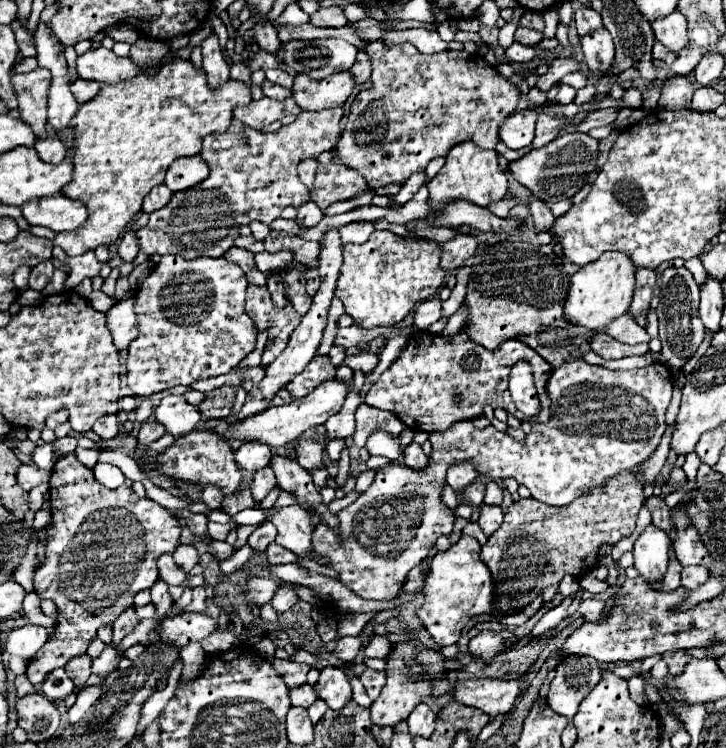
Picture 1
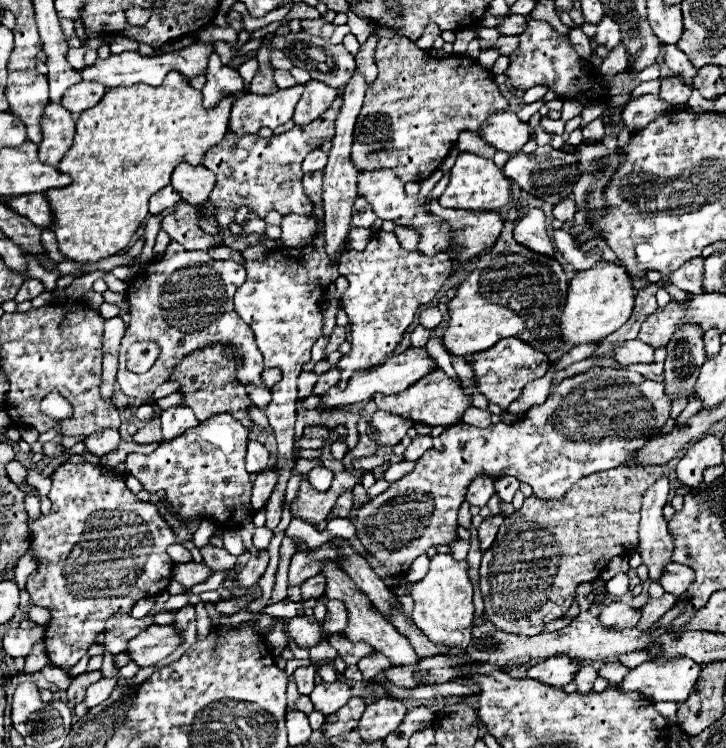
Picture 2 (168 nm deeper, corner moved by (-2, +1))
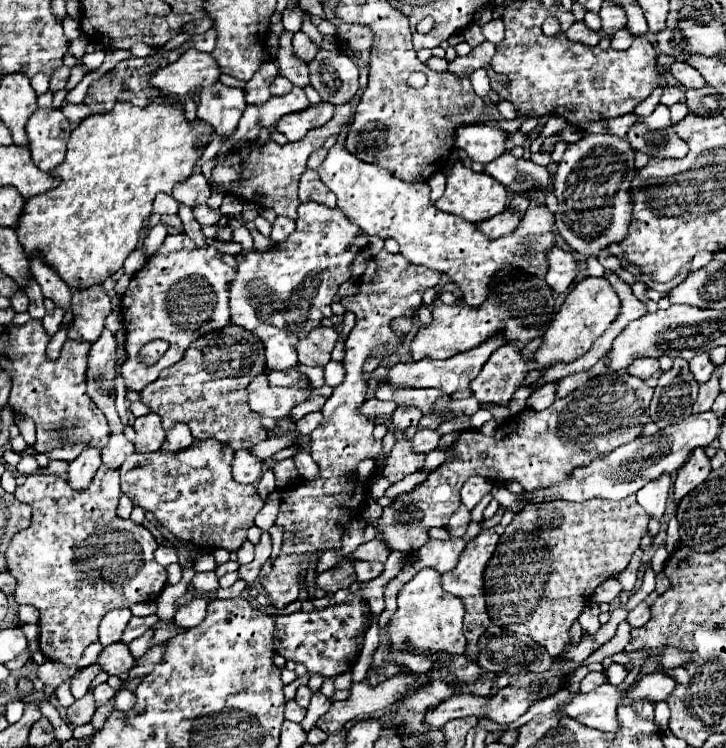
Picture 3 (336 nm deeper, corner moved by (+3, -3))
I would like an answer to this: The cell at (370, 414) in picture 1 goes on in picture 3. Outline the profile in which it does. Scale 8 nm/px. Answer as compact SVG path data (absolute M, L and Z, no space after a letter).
M397 408L395 414L391 416L391 424L395 430L405 432L409 426L417 426L421 420L421 410L419 408Z

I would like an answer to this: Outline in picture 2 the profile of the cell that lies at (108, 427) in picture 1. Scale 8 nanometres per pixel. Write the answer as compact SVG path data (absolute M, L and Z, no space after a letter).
M104 428L104 430L100 430L100 432L90 434L90 436L84 440L84 444L86 444L86 450L88 450L90 454L104 456L104 454L112 452L114 448L118 448L118 444L120 444L120 434L118 434L118 430L114 430L114 428L108 428L108 430Z

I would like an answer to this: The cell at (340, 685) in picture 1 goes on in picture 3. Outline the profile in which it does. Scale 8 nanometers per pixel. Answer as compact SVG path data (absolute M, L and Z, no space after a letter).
M315 692L313 698L311 698L311 704L309 704L309 708L307 708L307 716L305 716L305 720L300 723L301 728L303 728L305 732L309 732L309 730L315 726L315 722L317 722L329 708L331 708L331 702L329 702L321 692Z

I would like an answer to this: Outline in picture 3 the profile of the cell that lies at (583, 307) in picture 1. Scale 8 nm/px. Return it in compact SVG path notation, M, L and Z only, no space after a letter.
M587 278L577 282L577 286L569 292L559 312L555 314L553 324L547 328L539 350L533 354L533 362L537 364L537 368L549 368L557 362L569 364L581 358L591 348L591 344L609 328L609 324L617 318L619 308L621 304L617 292L613 290L607 278Z

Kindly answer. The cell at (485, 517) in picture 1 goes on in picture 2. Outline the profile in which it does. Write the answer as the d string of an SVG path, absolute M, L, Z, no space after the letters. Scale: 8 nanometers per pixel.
M498 514L498 516L488 516L488 518L484 518L482 520L482 526L478 528L478 538L480 538L480 550L484 552L484 550L488 550L490 548L490 544L494 542L494 536L496 536L496 532L498 532L498 526L502 524L502 516Z

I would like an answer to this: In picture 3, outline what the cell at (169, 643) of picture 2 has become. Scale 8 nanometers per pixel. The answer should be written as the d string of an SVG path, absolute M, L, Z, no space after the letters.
M115 642L115 644L103 648L103 652L97 656L95 664L99 664L101 670L111 676L121 676L121 674L127 674L137 664L137 660L131 656L127 644Z

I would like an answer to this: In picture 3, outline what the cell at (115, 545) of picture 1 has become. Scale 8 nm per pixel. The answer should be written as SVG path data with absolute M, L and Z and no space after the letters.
M105 464L95 474L91 486L83 492L71 490L69 482L63 476L31 474L17 490L17 498L33 508L33 522L31 528L21 530L13 536L5 554L7 570L17 580L17 588L13 594L15 602L31 604L39 610L41 652L53 662L75 666L77 660L83 656L85 648L97 642L99 622L109 610L129 608L137 602L153 602L161 594L167 582L167 572L153 558L157 542L147 528L131 520L121 520L117 516L119 470Z

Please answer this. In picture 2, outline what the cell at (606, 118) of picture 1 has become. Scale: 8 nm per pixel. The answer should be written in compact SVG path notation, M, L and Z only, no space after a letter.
M644 94L644 96L630 96L630 100L622 106L620 116L628 126L628 130L636 132L646 128L646 124L650 124L652 120L656 120L666 112L670 112L670 104L666 104L658 96Z

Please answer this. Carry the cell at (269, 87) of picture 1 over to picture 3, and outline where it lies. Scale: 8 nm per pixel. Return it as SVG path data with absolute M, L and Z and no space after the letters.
M265 62L261 68L255 72L255 76L247 82L245 86L245 100L247 104L265 104L271 98L269 86L271 80L279 74L275 62Z

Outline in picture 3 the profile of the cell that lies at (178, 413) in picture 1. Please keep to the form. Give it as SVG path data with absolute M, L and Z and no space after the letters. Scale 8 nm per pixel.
M175 424L171 430L167 430L167 440L161 446L161 452L181 452L193 444L195 438L191 436L189 428L185 424Z

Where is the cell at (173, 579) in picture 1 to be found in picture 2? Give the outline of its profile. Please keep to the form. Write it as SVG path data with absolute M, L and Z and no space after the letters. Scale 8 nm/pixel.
M186 562L186 564L174 564L172 568L172 580L180 582L186 590L192 588L198 580L204 582L208 576L212 574L212 570L206 566L206 564L198 564L196 562Z

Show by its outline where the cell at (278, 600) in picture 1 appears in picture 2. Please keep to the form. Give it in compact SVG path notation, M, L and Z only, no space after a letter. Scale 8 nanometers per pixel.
M322 574L314 576L314 578L308 578L304 584L302 584L302 600L308 600L308 598L320 598L326 590L326 580L322 578Z

